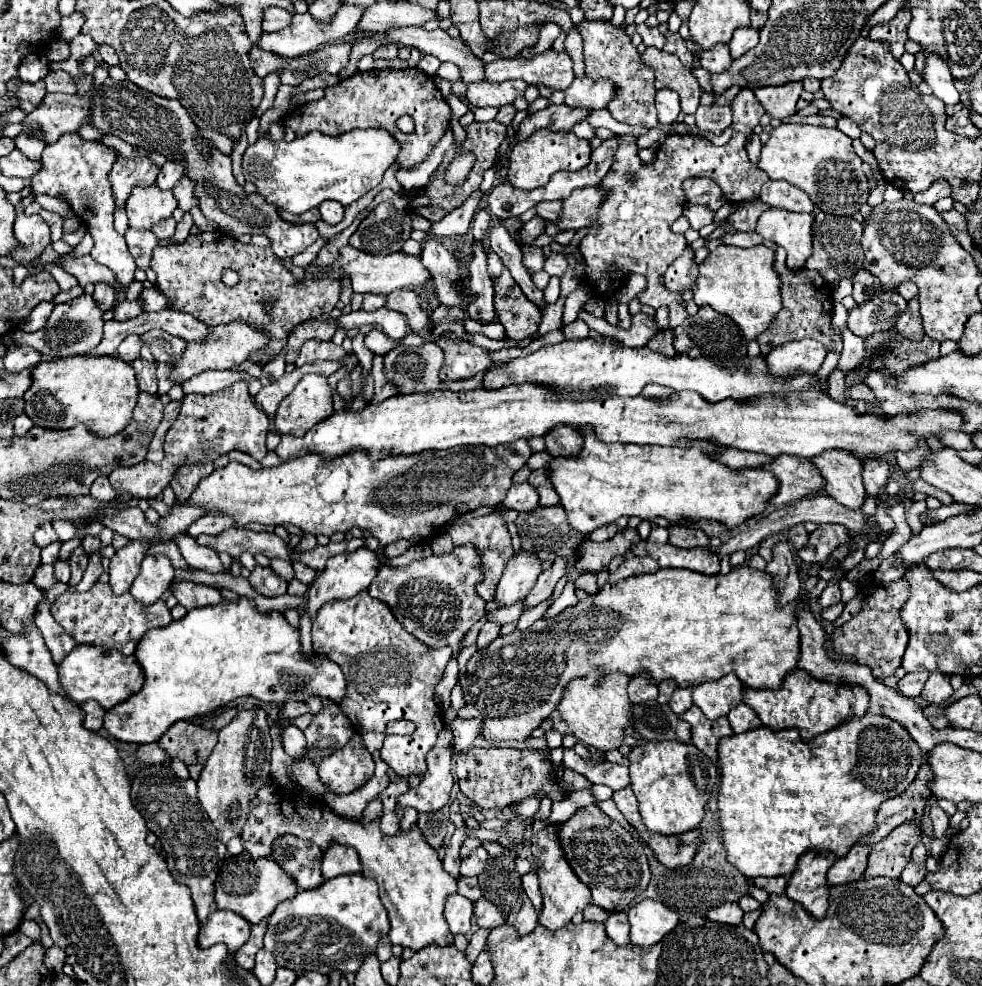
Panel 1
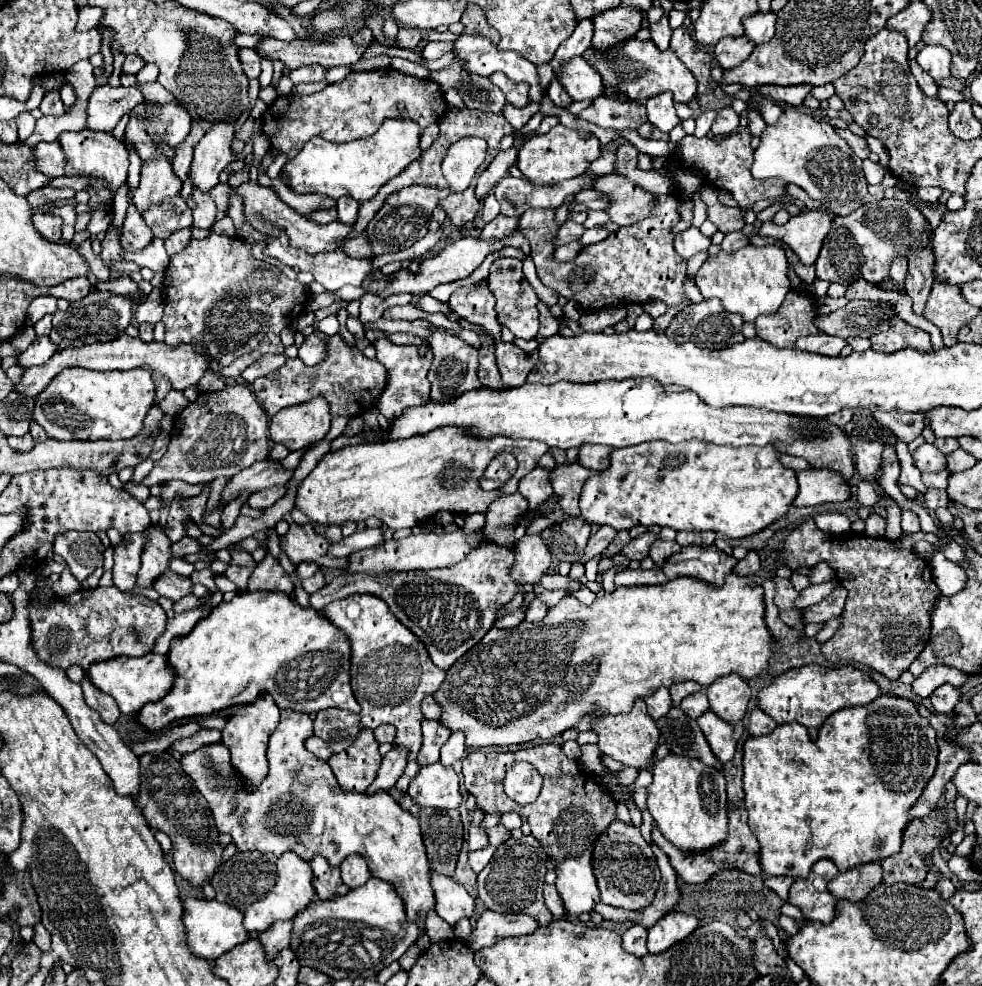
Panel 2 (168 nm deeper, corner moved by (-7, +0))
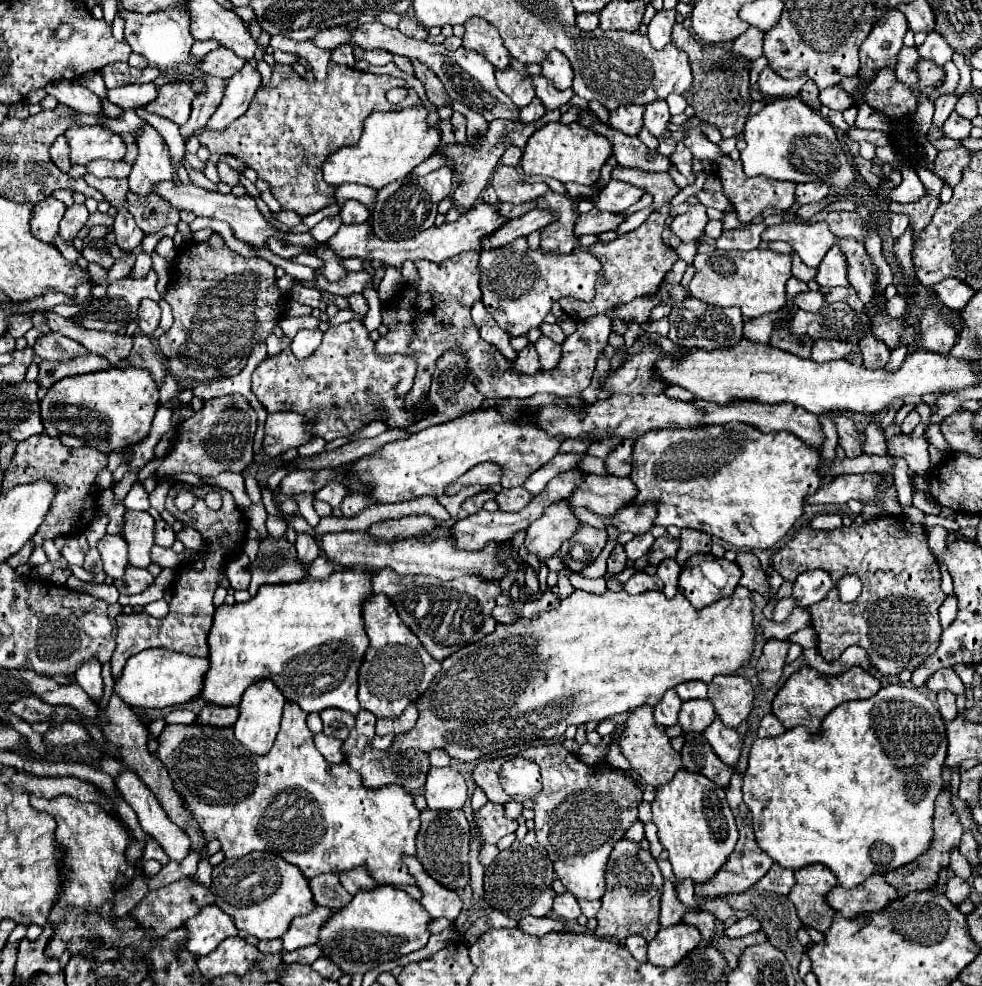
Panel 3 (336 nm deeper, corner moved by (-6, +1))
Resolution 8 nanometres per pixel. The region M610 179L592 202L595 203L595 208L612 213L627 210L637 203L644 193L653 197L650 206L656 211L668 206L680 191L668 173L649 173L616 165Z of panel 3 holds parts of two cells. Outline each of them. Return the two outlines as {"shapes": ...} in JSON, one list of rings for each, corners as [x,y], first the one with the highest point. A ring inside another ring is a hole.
{"shapes":[[[[616,165],[610,174],[610,179],[626,182],[630,186],[650,194],[653,197],[653,203],[650,206],[655,211],[668,206],[672,198],[680,191],[668,173],[649,173],[644,172],[644,170]]],[[[611,180],[599,191],[599,195],[592,202],[599,210],[620,213],[637,203],[643,194],[644,190],[630,186],[626,182]]]]}

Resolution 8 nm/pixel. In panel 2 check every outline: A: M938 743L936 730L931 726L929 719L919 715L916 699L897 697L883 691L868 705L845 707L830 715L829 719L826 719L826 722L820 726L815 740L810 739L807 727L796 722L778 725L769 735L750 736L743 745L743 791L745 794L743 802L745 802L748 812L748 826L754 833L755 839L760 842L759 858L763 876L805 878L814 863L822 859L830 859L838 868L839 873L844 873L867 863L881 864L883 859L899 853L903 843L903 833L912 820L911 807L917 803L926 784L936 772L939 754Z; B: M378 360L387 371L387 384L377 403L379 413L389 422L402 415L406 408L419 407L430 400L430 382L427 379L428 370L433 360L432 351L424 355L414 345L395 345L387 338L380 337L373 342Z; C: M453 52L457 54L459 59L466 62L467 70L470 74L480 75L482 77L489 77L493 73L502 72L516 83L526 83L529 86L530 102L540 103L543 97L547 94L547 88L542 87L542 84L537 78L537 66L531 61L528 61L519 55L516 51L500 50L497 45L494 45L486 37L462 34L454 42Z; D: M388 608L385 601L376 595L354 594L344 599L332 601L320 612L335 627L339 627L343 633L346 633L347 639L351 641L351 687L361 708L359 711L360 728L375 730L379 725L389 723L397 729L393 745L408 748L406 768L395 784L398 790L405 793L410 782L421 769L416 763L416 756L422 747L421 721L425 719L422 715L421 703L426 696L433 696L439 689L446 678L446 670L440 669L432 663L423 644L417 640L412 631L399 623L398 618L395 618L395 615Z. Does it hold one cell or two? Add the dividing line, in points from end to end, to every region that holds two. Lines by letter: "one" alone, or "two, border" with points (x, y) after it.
A: one
B: one
C: one
D: one

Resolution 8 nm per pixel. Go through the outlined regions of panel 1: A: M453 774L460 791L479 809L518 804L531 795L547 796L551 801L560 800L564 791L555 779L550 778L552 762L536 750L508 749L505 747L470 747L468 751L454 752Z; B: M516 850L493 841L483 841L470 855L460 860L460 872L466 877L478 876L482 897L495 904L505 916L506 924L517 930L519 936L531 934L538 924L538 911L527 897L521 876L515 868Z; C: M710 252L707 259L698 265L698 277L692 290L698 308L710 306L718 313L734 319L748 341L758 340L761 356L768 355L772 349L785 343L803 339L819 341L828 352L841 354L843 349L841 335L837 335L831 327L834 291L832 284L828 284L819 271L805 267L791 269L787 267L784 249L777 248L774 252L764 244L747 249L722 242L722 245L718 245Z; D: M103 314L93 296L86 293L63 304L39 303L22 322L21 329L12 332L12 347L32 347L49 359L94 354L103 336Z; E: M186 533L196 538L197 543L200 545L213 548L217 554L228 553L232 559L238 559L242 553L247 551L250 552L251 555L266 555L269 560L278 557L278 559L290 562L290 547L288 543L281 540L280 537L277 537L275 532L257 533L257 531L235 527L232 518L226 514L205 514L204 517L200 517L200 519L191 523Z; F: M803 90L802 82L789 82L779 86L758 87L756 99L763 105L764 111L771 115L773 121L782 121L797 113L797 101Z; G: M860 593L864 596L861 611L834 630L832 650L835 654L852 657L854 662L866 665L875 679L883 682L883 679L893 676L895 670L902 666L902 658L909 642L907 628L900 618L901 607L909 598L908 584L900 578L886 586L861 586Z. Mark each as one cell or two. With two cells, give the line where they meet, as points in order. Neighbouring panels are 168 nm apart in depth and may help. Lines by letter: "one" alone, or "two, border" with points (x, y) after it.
A: one
B: two, border (481, 846), (486, 850), (488, 857), (486, 865), (478, 876)
C: two, border (776, 252), (773, 267), (780, 281), (781, 307), (758, 339)
D: two, border (55, 304), (43, 326), (33, 331), (21, 330)
E: two, border (234, 526), (230, 526), (217, 534), (202, 533), (196, 538)
F: one
G: one

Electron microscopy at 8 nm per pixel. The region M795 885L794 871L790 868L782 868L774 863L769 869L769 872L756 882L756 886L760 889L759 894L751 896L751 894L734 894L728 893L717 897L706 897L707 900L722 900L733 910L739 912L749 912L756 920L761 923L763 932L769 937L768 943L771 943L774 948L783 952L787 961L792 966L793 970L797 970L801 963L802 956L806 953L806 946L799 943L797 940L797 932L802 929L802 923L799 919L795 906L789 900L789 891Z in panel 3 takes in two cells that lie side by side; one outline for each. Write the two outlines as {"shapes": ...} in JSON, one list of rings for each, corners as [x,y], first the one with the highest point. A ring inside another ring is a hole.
{"shapes":[[[[774,863],[769,872],[756,882],[756,886],[762,890],[768,890],[780,895],[789,895],[789,891],[795,885],[794,871],[790,868],[782,868]]],[[[762,890],[759,894],[751,896],[751,894],[734,894],[728,893],[725,895],[719,895],[717,897],[706,897],[707,900],[722,900],[725,901],[728,906],[733,910],[739,910],[739,912],[749,912],[756,920],[761,923],[763,932],[769,937],[768,943],[771,943],[774,948],[783,952],[787,961],[792,966],[793,970],[797,970],[799,963],[801,963],[802,956],[806,953],[806,946],[799,943],[797,940],[797,932],[802,929],[802,923],[799,919],[795,906],[788,895],[780,895],[768,890]]]]}

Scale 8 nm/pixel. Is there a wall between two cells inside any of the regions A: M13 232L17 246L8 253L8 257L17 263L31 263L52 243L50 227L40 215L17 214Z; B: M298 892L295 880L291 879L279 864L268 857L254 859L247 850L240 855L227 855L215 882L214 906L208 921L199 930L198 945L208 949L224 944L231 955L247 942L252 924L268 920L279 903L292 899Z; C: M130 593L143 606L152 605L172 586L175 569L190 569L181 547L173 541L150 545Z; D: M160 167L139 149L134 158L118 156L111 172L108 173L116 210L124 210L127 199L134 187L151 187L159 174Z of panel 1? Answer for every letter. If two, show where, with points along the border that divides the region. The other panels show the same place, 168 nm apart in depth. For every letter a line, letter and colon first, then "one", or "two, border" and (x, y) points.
A: one
B: two, border (215, 909), (232, 910), (252, 923)
C: two, border (146, 556), (162, 553), (174, 569)
D: one

